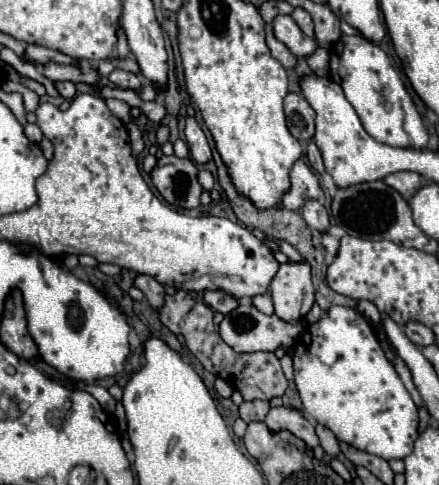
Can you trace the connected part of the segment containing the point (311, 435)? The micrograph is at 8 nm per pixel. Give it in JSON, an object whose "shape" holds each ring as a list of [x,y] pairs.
{"shape":[[[290,406],[270,408],[270,412],[268,412],[264,422],[270,428],[270,432],[288,430],[296,438],[304,440],[306,446],[310,446],[310,448],[318,446],[318,436],[314,432],[314,424],[302,414],[302,410],[296,410],[296,408],[290,408]]]}

